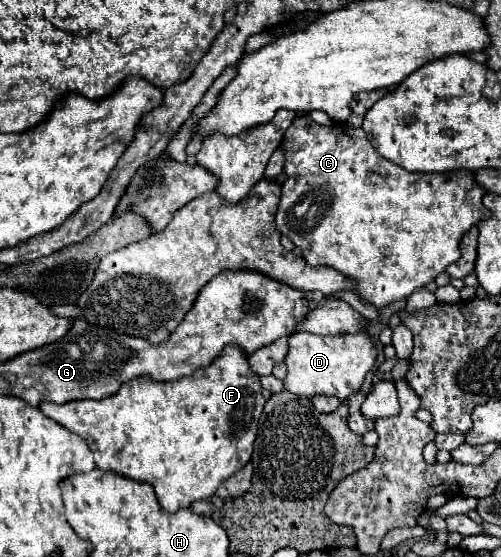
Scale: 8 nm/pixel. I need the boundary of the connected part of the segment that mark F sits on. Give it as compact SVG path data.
M226 346L210 366L202 367L192 376L182 377L176 382L134 378L132 382L120 386L114 396L102 400L72 400L66 404L40 402L38 408L48 418L86 440L100 470L150 484L160 508L172 514L180 508L188 508L196 500L212 498L216 488L226 478L250 462L264 402L260 378L248 370L248 360L244 354L240 354L236 346Z

